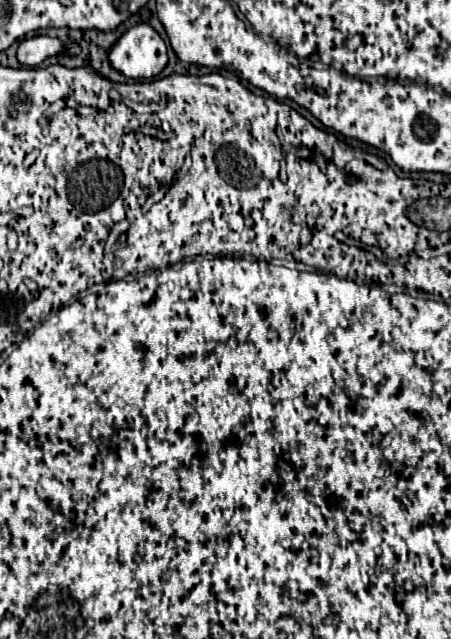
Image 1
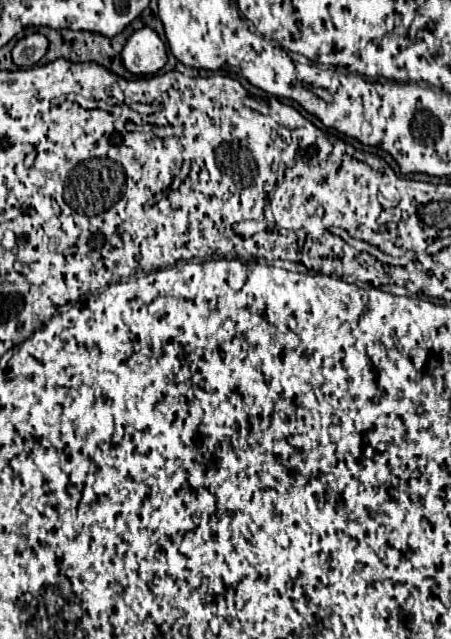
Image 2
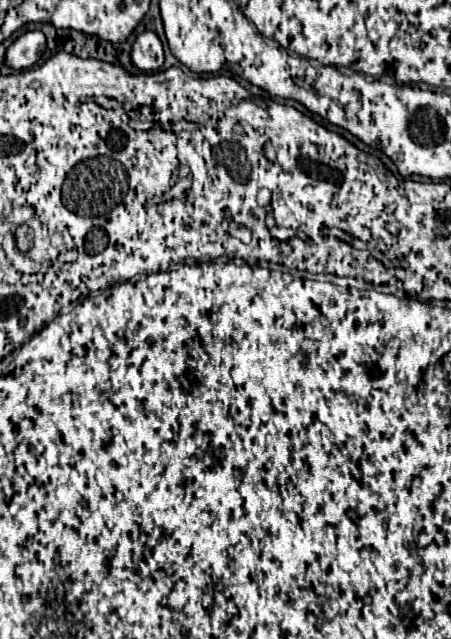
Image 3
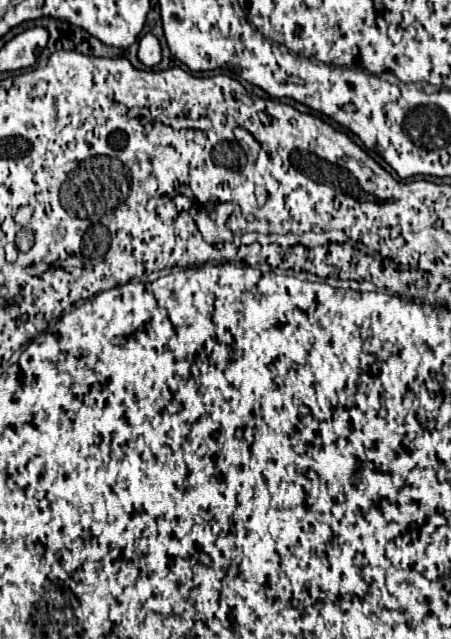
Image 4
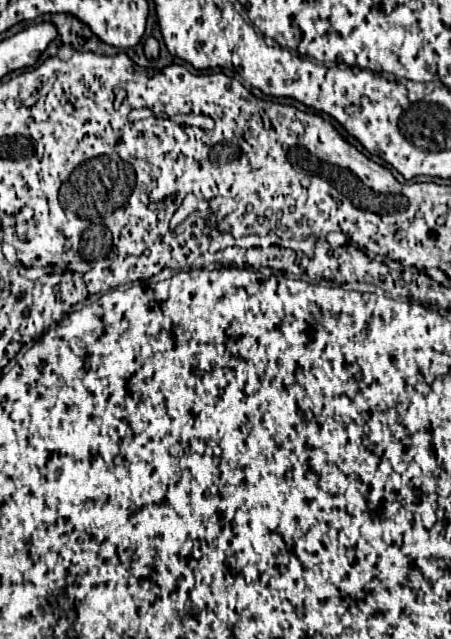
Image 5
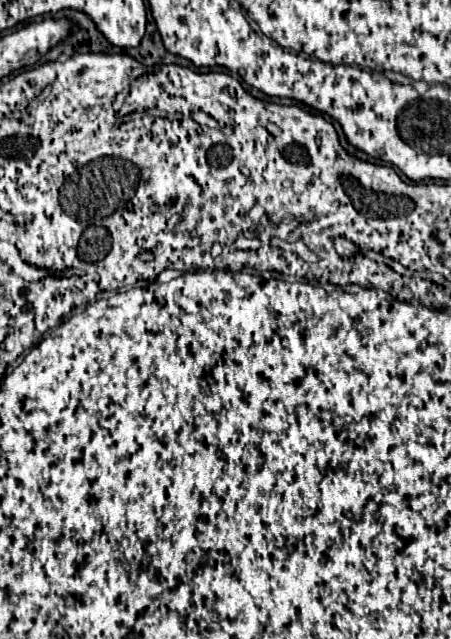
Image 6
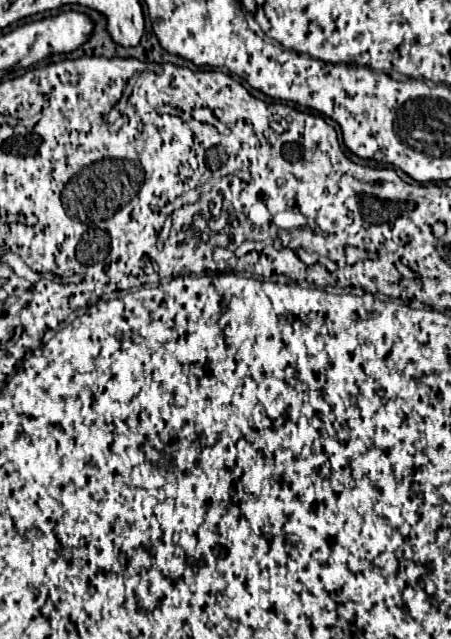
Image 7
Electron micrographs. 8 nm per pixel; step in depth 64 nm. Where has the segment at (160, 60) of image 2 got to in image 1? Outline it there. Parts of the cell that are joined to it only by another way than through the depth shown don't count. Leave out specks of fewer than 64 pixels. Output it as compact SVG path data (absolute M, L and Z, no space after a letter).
M136 24L126 30L108 52L114 70L134 80L152 80L168 64L166 44L150 24Z

